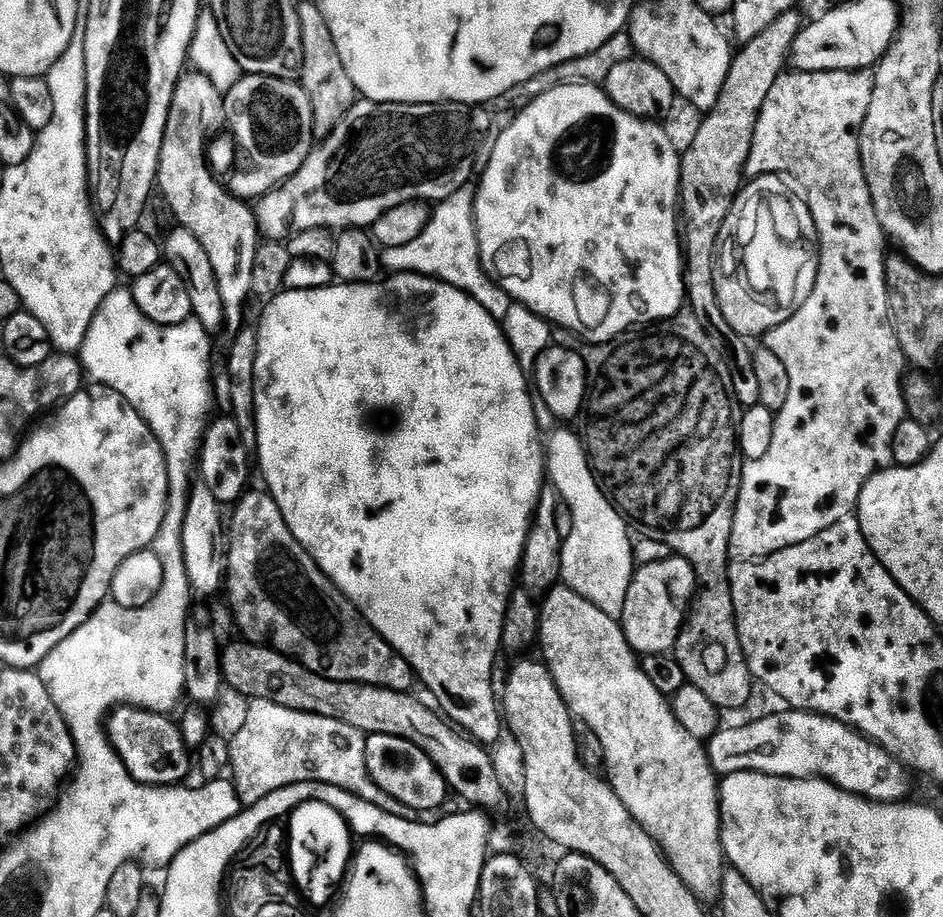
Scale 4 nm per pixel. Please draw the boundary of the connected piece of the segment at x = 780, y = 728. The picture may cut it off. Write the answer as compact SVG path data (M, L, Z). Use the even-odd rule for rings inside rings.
M780 710L777 716L764 716L745 728L724 728L713 731L708 744L708 764L723 778L739 772L757 772L771 776L789 776L795 780L827 780L835 784L843 792L855 796L863 796L866 800L874 800L878 804L894 804L905 799L908 792L909 773L883 748L872 741L847 728L842 722L831 720L829 716L818 716L814 712L798 712Z

